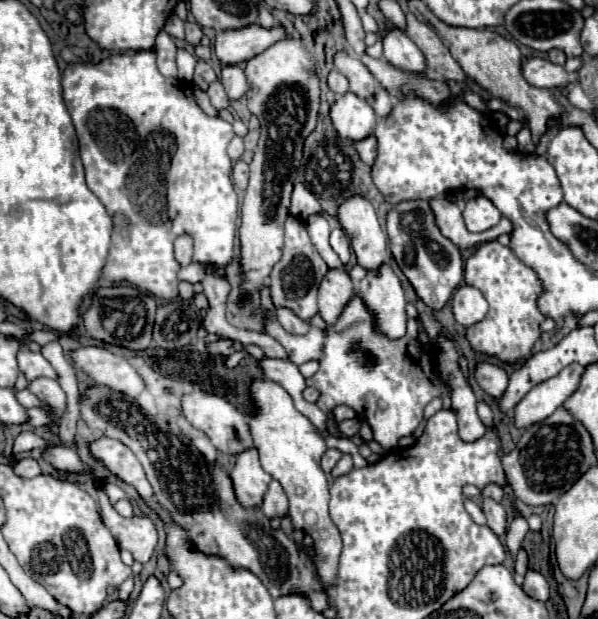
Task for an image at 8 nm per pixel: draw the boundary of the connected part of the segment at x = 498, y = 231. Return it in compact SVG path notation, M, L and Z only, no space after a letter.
M429 198L429 206L433 210L435 224L441 230L441 234L447 236L453 244L457 244L457 248L471 248L475 244L495 240L497 236L509 234L513 230L513 224L503 216L495 228L481 234L473 234L465 228L465 222L457 204L449 202L447 198Z

